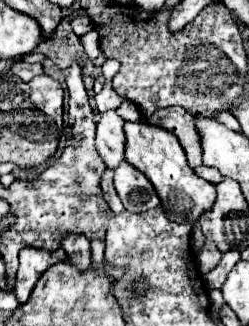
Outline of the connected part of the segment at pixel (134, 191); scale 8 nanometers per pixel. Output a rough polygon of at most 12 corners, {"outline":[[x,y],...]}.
{"outline":[[126,160],[114,170],[124,208],[146,212],[160,204],[152,182]]}

